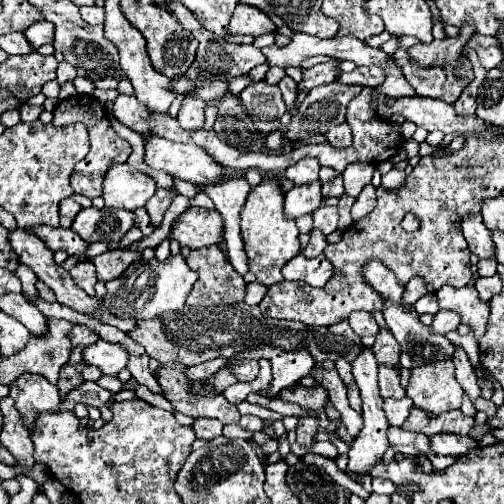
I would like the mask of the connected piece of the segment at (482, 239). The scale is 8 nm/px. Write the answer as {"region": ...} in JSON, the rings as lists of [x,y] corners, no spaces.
{"region":[[[467,216],[463,220],[463,236],[469,244],[469,250],[477,256],[477,258],[489,258],[493,260],[493,248],[495,244],[491,242],[491,232],[485,228],[481,216]]]}

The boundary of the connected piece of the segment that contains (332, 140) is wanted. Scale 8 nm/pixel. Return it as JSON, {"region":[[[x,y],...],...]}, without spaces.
{"region":[[[345,122],[345,124],[337,126],[337,128],[331,128],[331,130],[327,132],[327,140],[329,140],[329,144],[335,146],[335,148],[349,148],[349,146],[353,144],[349,124]]]}

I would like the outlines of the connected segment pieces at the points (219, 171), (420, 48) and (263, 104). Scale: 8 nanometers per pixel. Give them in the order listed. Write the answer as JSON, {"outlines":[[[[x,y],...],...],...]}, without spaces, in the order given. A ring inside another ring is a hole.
{"outlines":[[[[159,136],[145,142],[145,162],[155,170],[165,170],[173,178],[199,186],[219,184],[227,174],[203,148],[195,144],[177,144]]],[[[461,28],[457,38],[447,38],[447,40],[433,40],[429,46],[425,44],[415,44],[409,48],[409,60],[419,64],[421,68],[431,68],[431,66],[447,66],[453,60],[459,58],[463,44],[469,40],[473,34],[473,28]]],[[[265,80],[253,82],[239,94],[247,114],[253,120],[263,120],[263,122],[273,122],[279,120],[285,112],[285,102],[281,96],[281,90],[277,86],[267,84]]]]}

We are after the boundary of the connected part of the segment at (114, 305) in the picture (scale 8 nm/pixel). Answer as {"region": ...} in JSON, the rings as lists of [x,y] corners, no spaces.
{"region":[[[181,254],[169,256],[165,262],[139,260],[133,262],[123,276],[113,282],[107,282],[107,296],[103,298],[105,308],[117,318],[135,318],[135,320],[151,320],[159,318],[165,312],[175,312],[185,304],[189,290],[193,288],[197,274],[187,266]]]}

